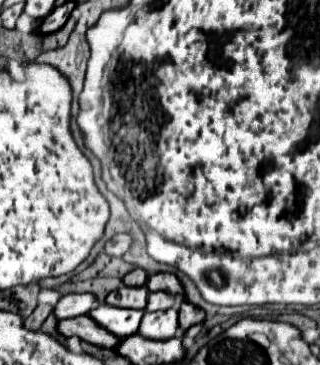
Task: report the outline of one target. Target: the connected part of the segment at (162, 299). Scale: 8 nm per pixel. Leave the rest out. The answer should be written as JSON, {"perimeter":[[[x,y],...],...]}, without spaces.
{"perimeter":[[[160,290],[160,292],[150,292],[146,310],[148,310],[148,312],[168,310],[168,308],[174,306],[174,302],[176,302],[176,296],[172,296],[172,294],[168,294],[168,292],[162,292],[162,290]]]}

